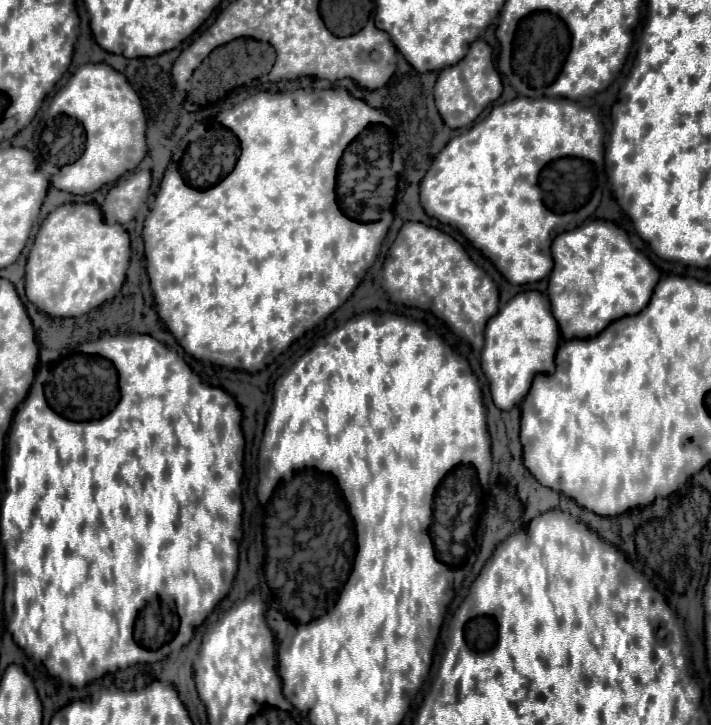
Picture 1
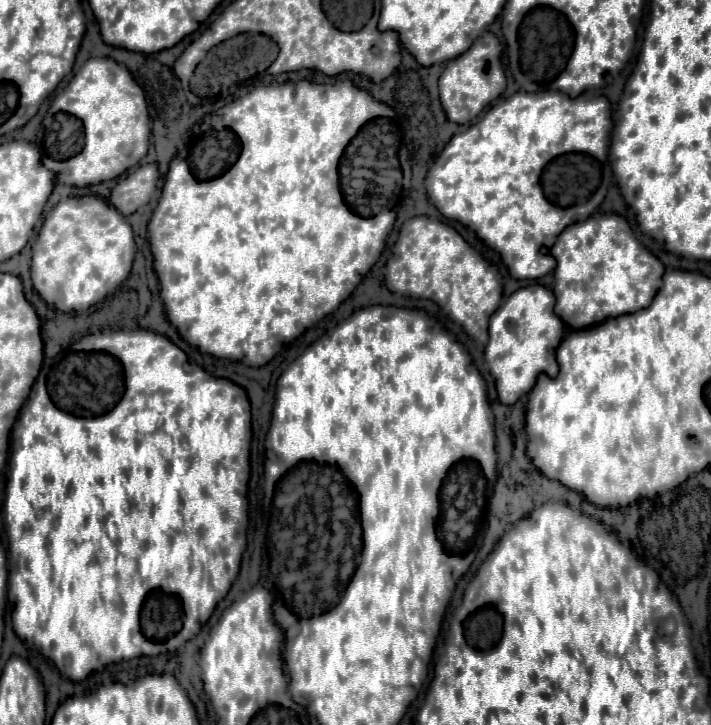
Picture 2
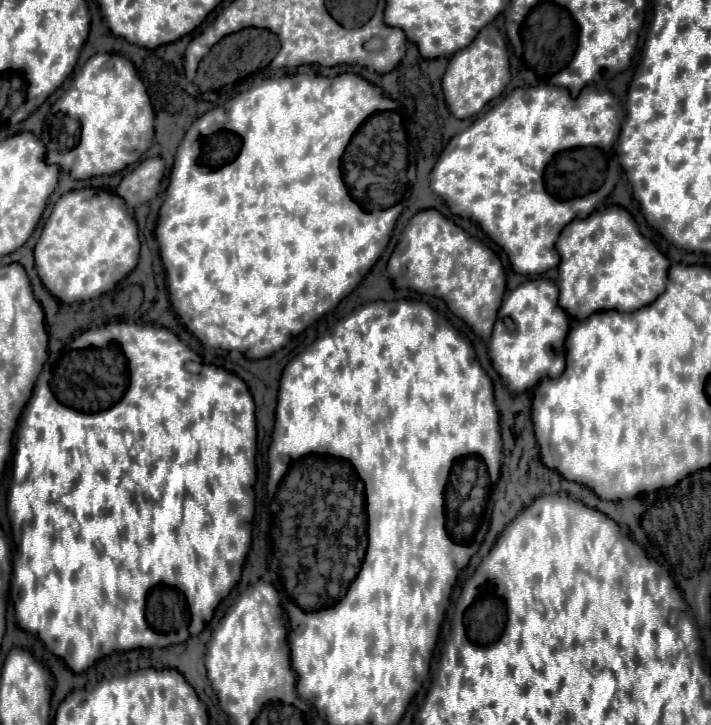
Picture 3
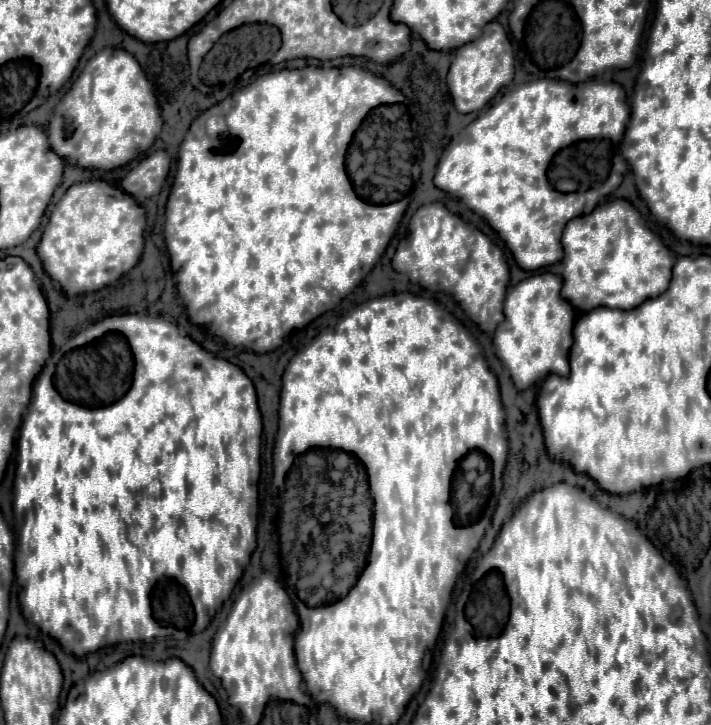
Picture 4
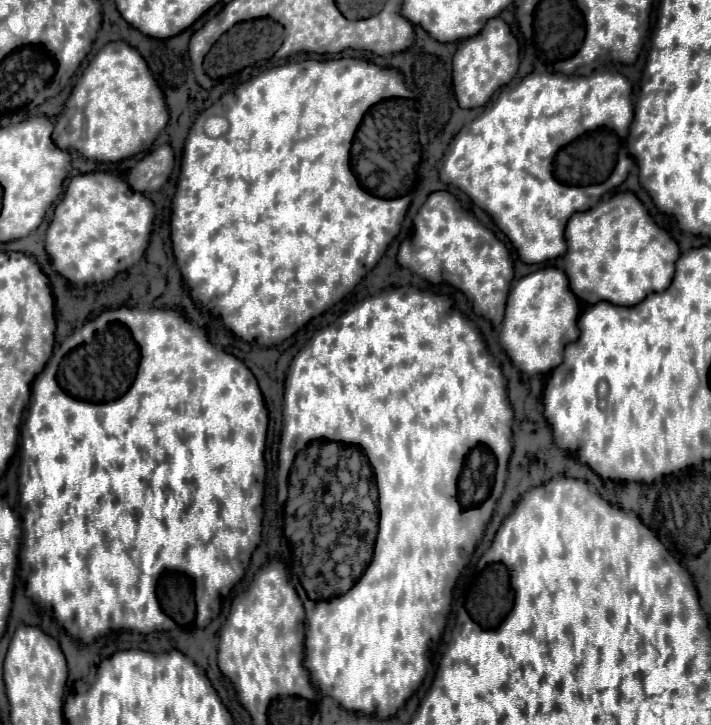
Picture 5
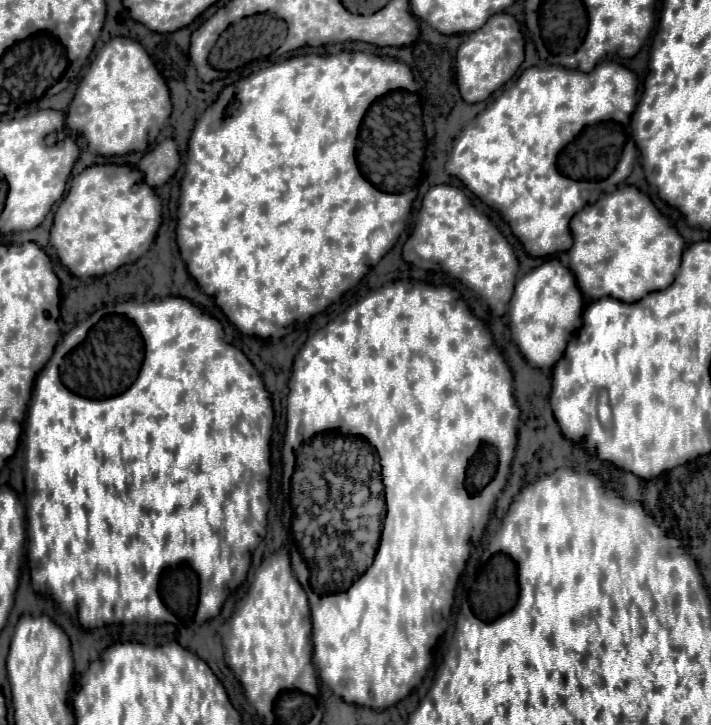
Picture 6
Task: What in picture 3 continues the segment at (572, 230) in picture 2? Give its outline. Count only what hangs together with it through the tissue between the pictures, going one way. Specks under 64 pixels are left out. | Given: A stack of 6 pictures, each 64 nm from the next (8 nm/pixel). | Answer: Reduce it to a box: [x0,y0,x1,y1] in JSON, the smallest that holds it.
[556,206,670,318]

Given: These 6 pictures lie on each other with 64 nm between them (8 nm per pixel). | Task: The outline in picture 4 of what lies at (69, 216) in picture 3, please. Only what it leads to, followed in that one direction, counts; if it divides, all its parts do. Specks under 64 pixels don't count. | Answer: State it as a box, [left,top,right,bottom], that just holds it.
[38,180,146,296]

